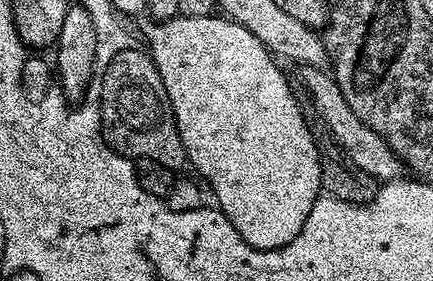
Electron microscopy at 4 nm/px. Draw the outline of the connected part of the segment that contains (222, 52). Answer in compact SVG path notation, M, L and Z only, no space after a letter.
M176 16L166 21L148 21L143 30L147 37L146 49L165 84L187 161L192 167L195 165L194 173L209 190L211 185L219 201L216 202L218 209L252 248L279 250L299 235L313 204L321 196L319 150L307 127L305 114L299 111L299 102L271 51L241 24L226 16L218 17Z

